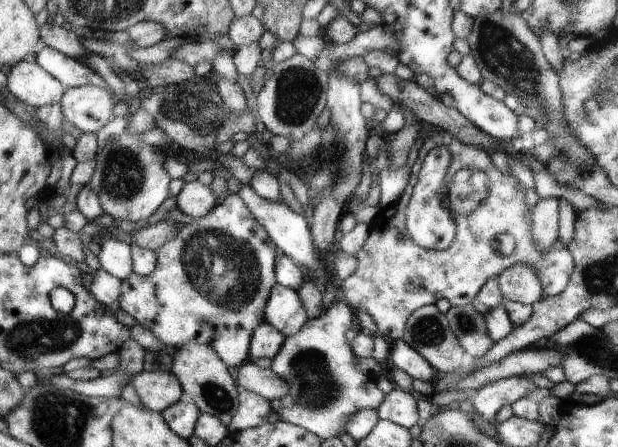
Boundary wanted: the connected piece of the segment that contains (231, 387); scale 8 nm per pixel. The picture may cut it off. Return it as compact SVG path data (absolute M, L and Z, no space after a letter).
M187 342L175 351L170 371L179 379L182 391L195 402L201 413L214 415L228 426L238 413L239 385L233 378L232 370L207 344Z

